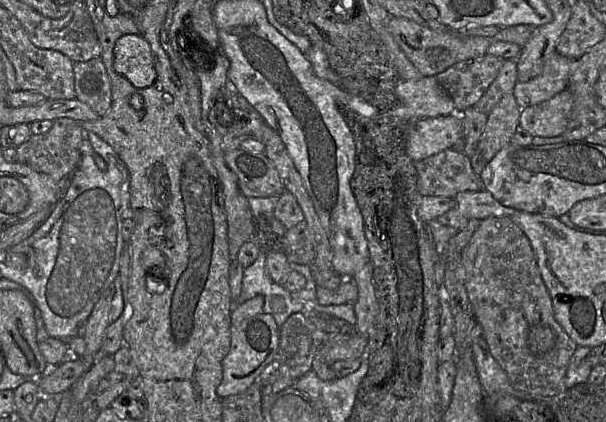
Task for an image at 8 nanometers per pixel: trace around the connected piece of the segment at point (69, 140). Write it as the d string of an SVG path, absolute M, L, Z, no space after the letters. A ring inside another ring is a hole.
M70 118L54 120L48 132L44 134L32 134L16 148L17 162L50 176L58 183L66 183L79 165L81 145L85 138L86 133L80 122Z

